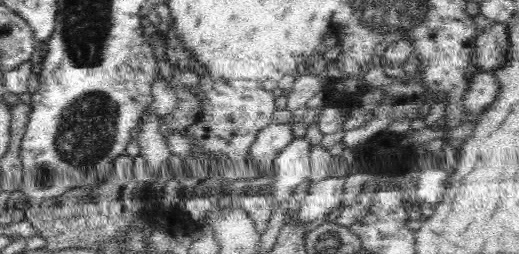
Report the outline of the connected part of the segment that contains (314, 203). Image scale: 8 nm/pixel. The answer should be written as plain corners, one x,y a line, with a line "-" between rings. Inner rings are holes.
331,178
312,183
305,190
305,198
299,208
300,218
323,218
337,208
344,198
347,178

